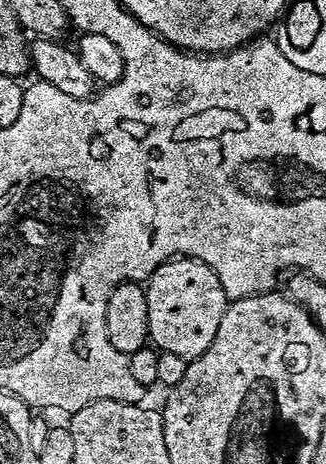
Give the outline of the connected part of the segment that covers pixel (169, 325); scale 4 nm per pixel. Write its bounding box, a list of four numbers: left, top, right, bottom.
[145,258,227,360]

